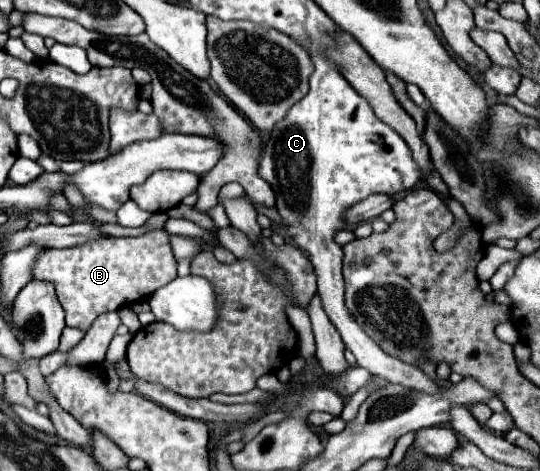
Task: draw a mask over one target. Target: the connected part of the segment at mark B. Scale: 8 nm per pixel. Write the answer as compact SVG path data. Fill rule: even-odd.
M164 229L144 233L140 237L98 237L82 245L66 249L44 249L38 253L38 259L32 269L32 279L50 281L56 287L60 305L66 311L66 325L86 331L92 321L106 311L116 311L124 305L132 305L150 297L158 287L170 283L176 277L176 259L170 249L170 235Z

